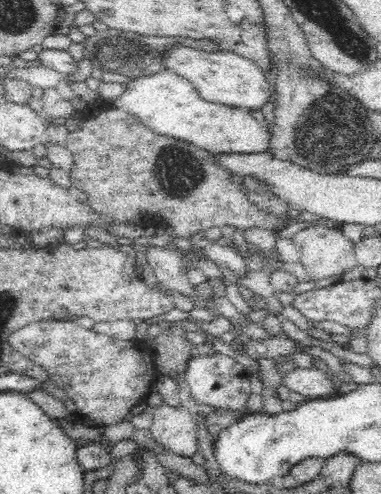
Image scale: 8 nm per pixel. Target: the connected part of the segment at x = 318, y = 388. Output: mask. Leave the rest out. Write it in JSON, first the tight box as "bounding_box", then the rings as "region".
{"bounding_box":[281,368,341,399],"region":[[[296,368],[292,371],[289,371],[288,373],[285,373],[281,377],[282,383],[281,385],[286,385],[288,389],[292,392],[298,392],[302,395],[306,396],[308,399],[320,399],[320,398],[329,398],[330,395],[334,395],[336,391],[340,391],[341,389],[338,389],[336,387],[333,387],[332,380],[329,378],[329,375],[327,373],[324,373],[323,371],[320,371],[316,368]]]}

